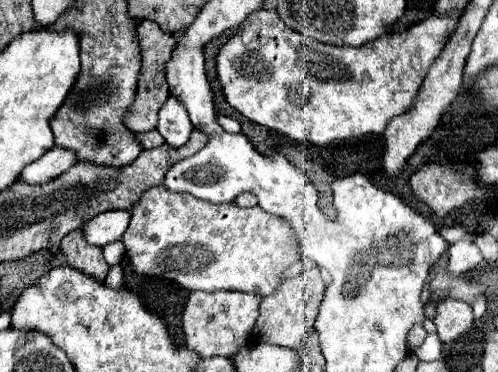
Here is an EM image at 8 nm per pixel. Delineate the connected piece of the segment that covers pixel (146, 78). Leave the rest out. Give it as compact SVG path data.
M143 20L137 26L137 38L139 38L139 46L141 46L141 70L139 70L139 78L137 78L135 102L131 104L129 112L125 112L123 124L131 132L149 132L157 126L157 112L169 98L167 82L163 78L163 64L165 64L165 58L171 56L171 50L175 46L175 36L171 36L167 32L163 34L157 24L151 24L149 20Z

